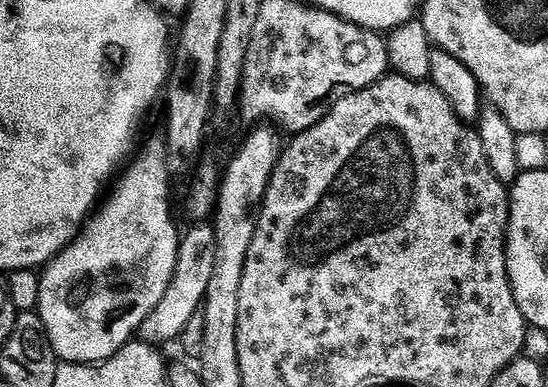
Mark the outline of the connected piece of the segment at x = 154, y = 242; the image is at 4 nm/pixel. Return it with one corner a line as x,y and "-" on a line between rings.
161,140
150,141
138,153
138,158
125,166
126,174
122,178
117,178
118,186
114,189
114,194
110,198
107,196
101,202
100,208
87,220
82,226
77,237
41,270
40,276
40,303
37,307
37,314
44,327
48,331
48,339
56,351
59,362
73,363
76,365
92,365
106,361
112,355
116,355
126,345
130,344
132,338
141,330
144,319
148,319
150,312
158,306
160,299
168,291
168,287
174,278
174,272
178,266
178,242
180,240
180,229
174,226
174,217
170,214
170,180
172,174
170,171
170,162
166,156
166,147

